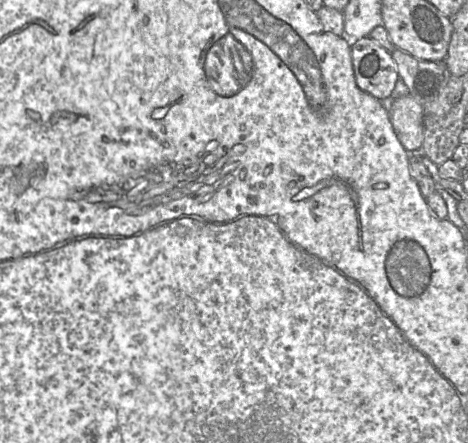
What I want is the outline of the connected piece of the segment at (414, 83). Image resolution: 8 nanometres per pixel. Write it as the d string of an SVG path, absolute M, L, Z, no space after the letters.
M395 48L391 52L399 78L403 80L409 94L421 105L435 99L446 84L449 76L444 62L418 59Z

